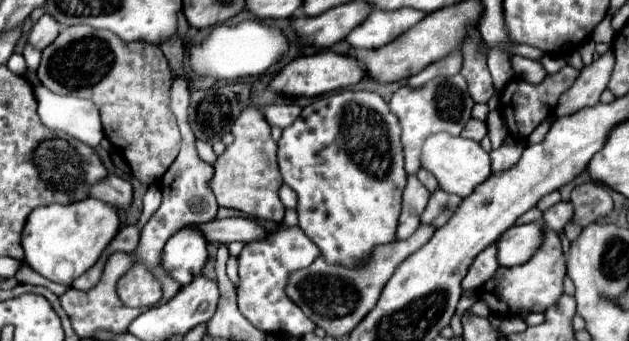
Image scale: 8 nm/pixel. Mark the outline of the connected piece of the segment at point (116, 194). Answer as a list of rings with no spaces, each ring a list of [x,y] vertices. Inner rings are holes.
[[[109,175],[107,179],[103,179],[103,183],[91,187],[91,197],[115,207],[117,211],[125,211],[133,201],[133,185],[127,179]]]

